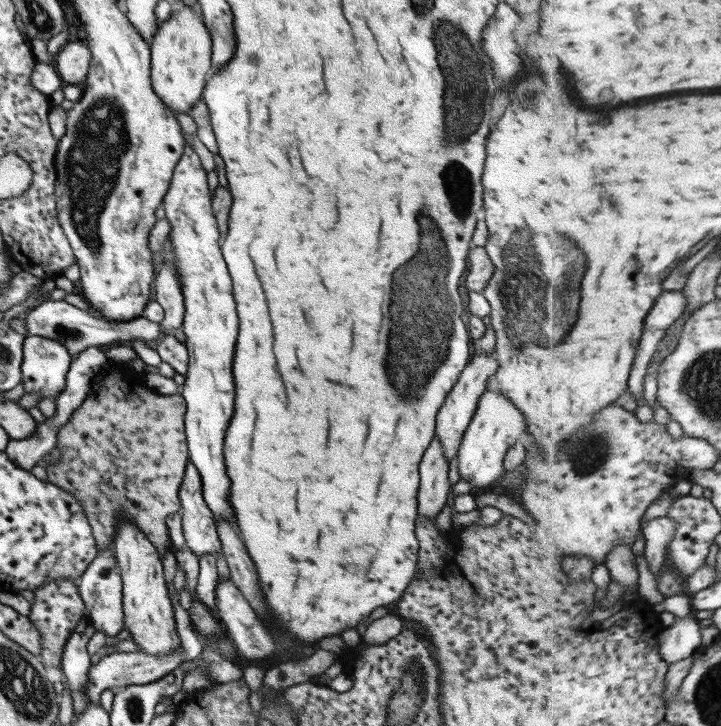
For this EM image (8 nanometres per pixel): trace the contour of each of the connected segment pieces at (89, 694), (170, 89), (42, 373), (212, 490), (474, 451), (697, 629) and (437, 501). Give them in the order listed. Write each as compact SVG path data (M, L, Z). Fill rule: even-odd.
M181 645L174 648L169 654L151 656L150 654L135 652L112 652L107 656L100 657L98 663L88 668L87 684L85 684L84 694L89 703L100 703L100 694L103 690L119 690L130 685L145 685L171 672L179 665L183 658Z
M181 6L154 32L150 50L149 74L154 93L174 116L188 110L202 98L205 73L211 68L212 40L200 14L193 7Z
M25 336L20 364L24 392L39 391L41 400L55 399L64 387L70 359L68 350L58 340Z
M186 144L173 167L169 186L160 204L168 220L168 238L174 256L172 265L176 268L183 295L181 330L185 335L188 363L179 394L186 404L184 436L188 460L201 478L202 497L212 512L213 520L229 521L240 538L228 503L229 479L222 455L225 430L233 414L234 382L231 365L238 333L238 316L232 295L232 282L220 253L220 236L210 201L206 170L203 170L193 149Z
M487 387L479 397L475 413L465 433L461 434L456 453L459 480L467 480L469 486L473 488L483 488L495 483L501 475L503 457L507 449L523 441L523 436L525 436L525 420L521 412L494 387Z
M694 614L676 617L675 624L666 627L659 637L660 654L669 664L694 657L694 653L703 648L702 628Z
M433 438L423 452L418 466L417 510L419 517L435 518L445 505L450 484L447 480L446 456L437 438Z

